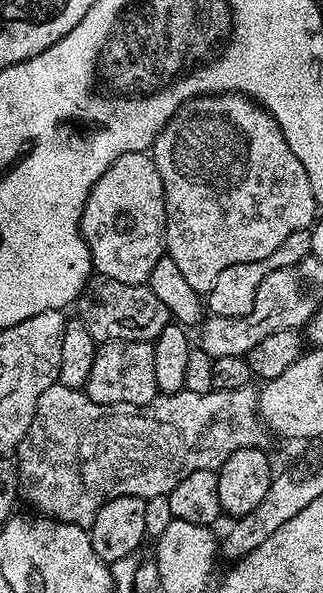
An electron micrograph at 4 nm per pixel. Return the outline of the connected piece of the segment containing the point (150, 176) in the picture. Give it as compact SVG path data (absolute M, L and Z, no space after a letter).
M130 152L119 156L99 176L85 201L85 211L81 217L81 234L89 249L93 269L100 277L119 280L123 284L136 286L148 283L151 268L166 253L165 249L165 181L159 176L152 157L145 152Z

